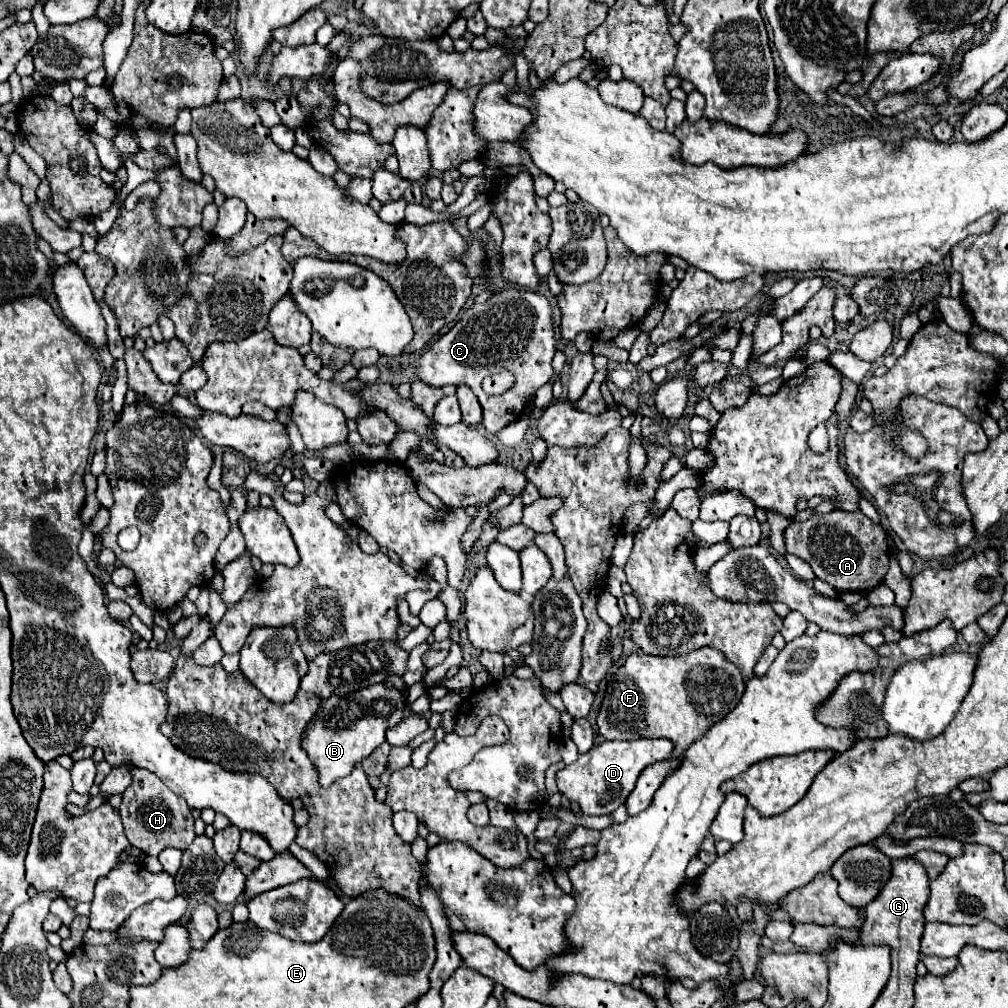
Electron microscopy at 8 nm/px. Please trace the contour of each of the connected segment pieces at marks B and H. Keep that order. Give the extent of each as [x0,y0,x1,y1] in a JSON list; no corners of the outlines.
[[303,684,405,786],[119,770,195,856]]

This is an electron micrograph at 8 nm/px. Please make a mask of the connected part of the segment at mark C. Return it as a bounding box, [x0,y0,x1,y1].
[415,290,557,436]

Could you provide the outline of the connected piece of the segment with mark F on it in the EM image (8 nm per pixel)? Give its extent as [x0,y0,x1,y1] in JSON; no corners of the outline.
[597,648,743,758]

